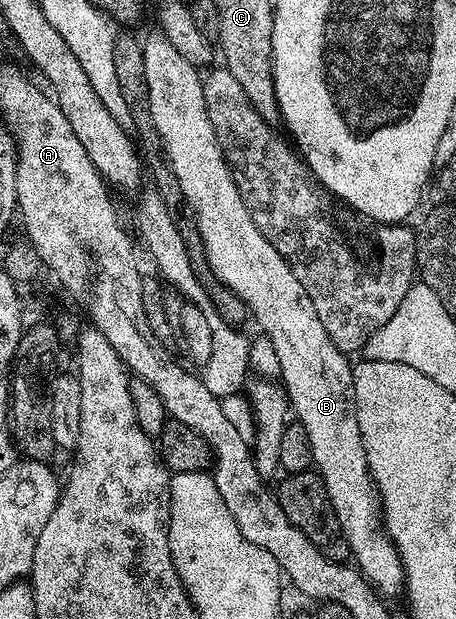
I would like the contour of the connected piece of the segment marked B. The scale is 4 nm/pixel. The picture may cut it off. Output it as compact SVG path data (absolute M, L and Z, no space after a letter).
M160 32L146 36L143 44L151 119L164 156L175 171L175 179L179 179L188 212L197 223L211 271L243 299L250 318L257 320L257 329L271 341L278 356L280 384L292 412L297 412L296 420L307 431L313 465L325 484L331 507L335 507L356 568L382 598L400 598L405 588L405 568L383 528L381 497L369 473L367 451L363 451L359 431L350 358L327 335L327 327L319 320L311 295L295 279L295 271L291 271L263 231L255 227L255 219L251 219L251 211L247 211L247 203L243 203L243 195L239 195L233 172L221 152L215 127L211 127L198 66L183 59Z

